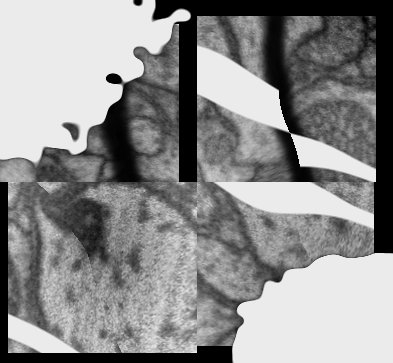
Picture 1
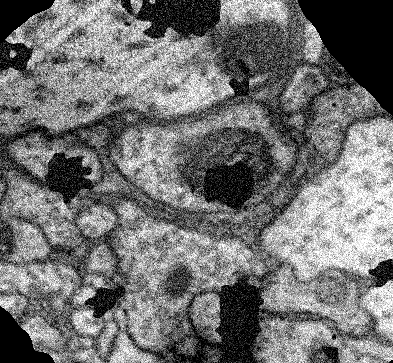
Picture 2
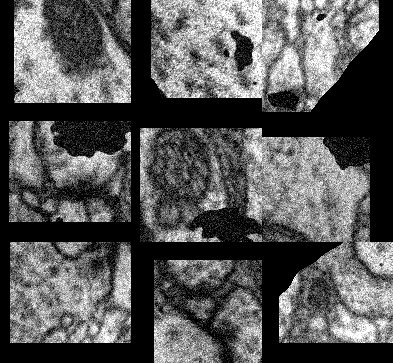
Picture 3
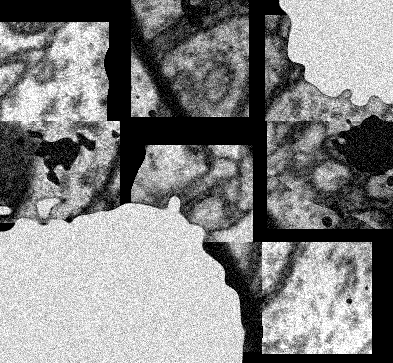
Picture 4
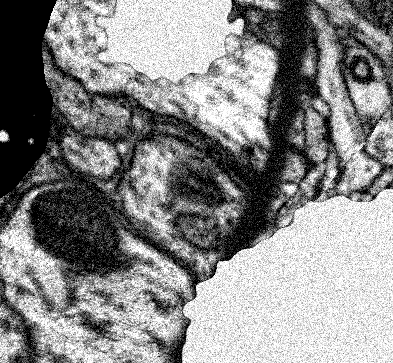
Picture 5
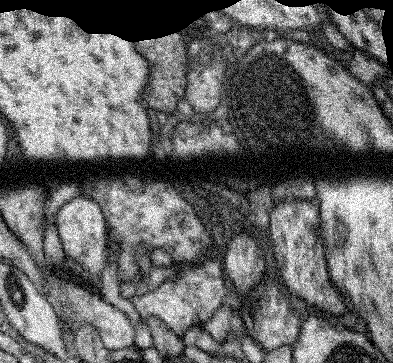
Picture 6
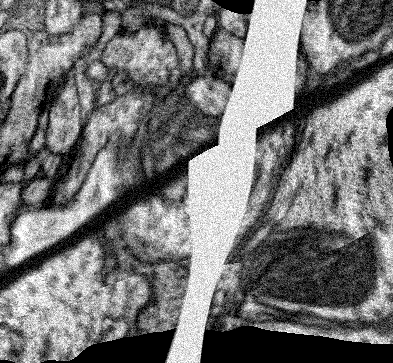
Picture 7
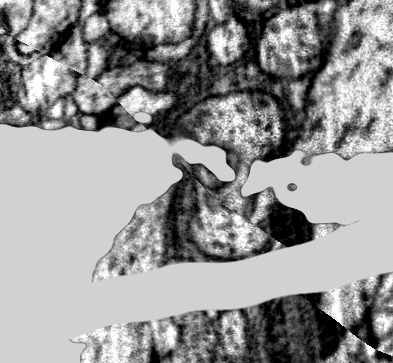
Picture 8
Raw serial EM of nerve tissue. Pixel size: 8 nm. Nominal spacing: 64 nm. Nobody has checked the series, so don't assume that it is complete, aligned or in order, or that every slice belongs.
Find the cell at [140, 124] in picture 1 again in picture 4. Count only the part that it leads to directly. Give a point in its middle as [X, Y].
[332, 176]

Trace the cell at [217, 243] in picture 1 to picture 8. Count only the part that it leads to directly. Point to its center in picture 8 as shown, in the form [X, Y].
[297, 38]

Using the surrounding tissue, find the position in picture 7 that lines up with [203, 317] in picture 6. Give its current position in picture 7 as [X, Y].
[167, 46]

